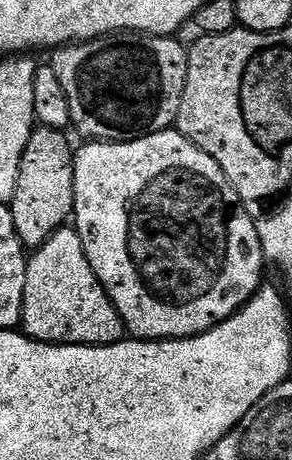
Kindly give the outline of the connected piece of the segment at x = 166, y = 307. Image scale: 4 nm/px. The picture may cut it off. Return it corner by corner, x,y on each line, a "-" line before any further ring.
169,130
166,132
150,132
147,136
139,136
137,140
121,140
119,142
84,142
75,149
74,155
74,227
82,238
82,246
86,250
86,258
90,258
90,266
102,282
110,302
118,310
125,329
138,340
188,340
203,332
209,332
214,326
230,318
244,305
253,294
260,289
266,269
264,251
260,245
260,230
257,221
244,209
244,203
238,198
234,186
222,174
218,162
210,158
194,142
190,142
182,133

